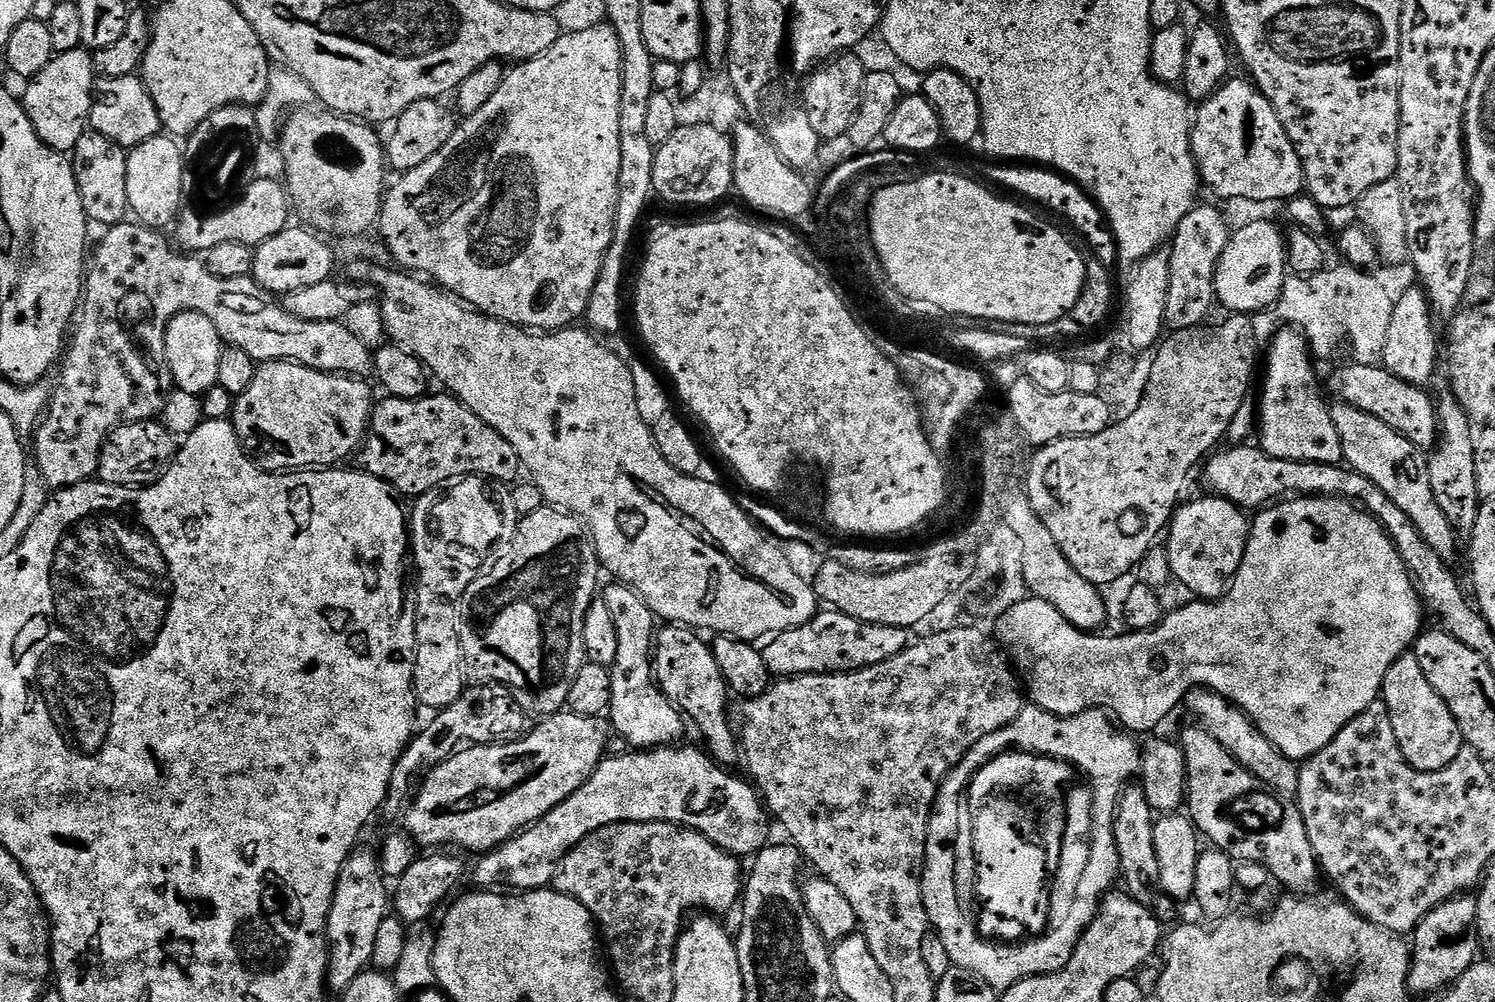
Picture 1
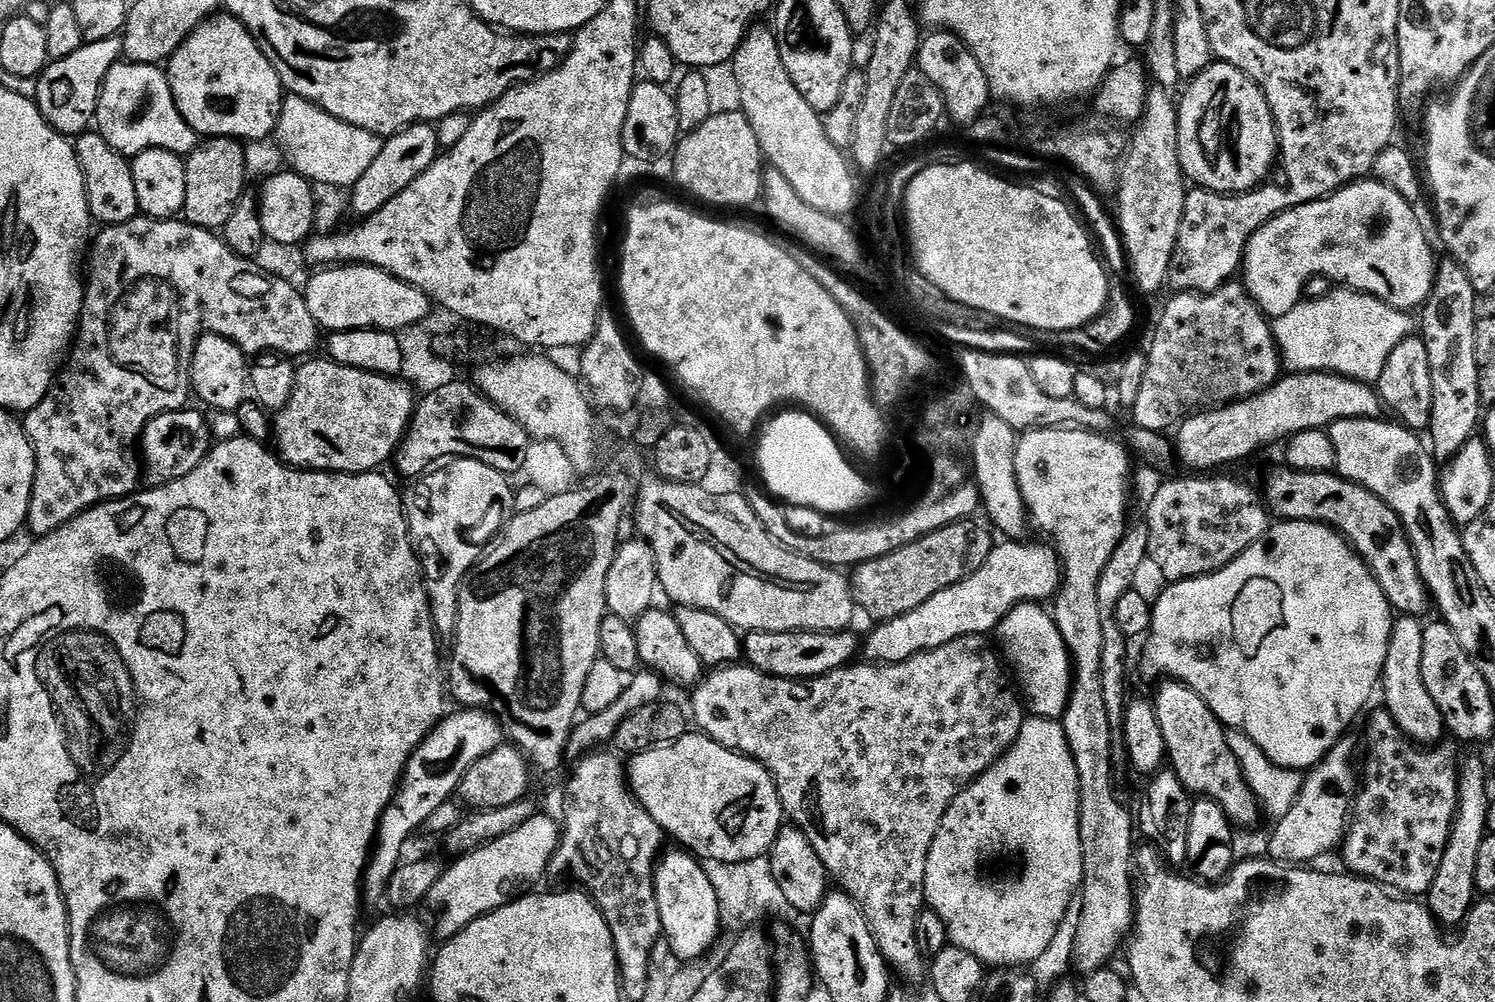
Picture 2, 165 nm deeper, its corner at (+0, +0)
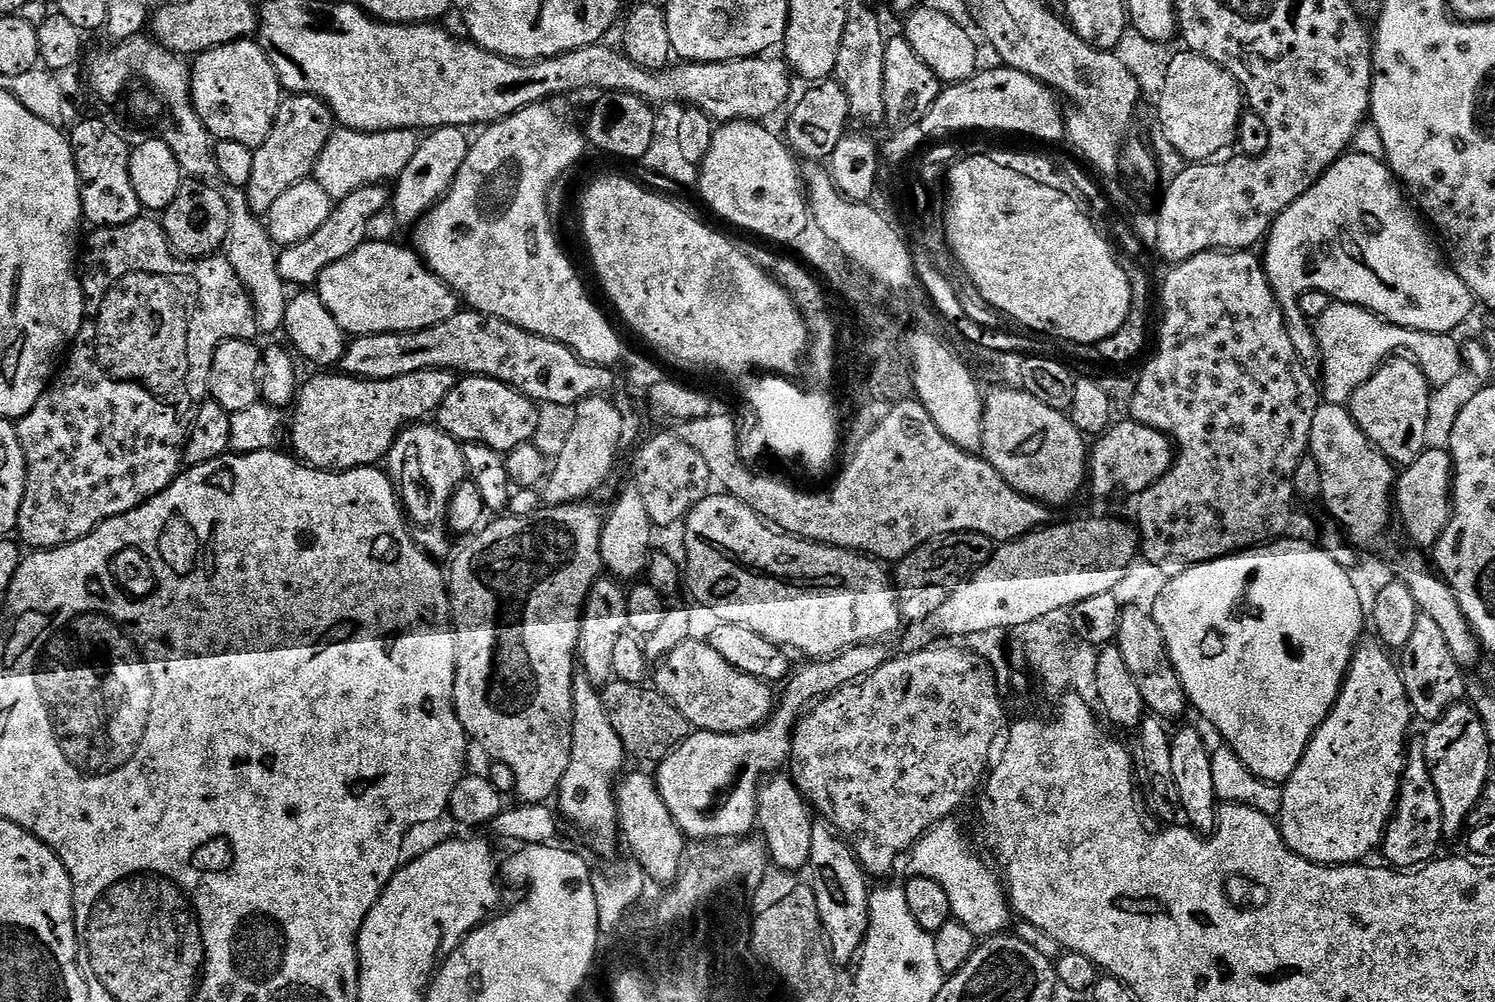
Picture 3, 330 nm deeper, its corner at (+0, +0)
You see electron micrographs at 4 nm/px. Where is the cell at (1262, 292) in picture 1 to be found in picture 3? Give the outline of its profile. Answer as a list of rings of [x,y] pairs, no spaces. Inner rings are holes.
[[[1355,150],[1341,156],[1307,192],[1275,217],[1266,237],[1268,249],[1262,252],[1264,269],[1289,323],[1294,350],[1313,378],[1321,375],[1322,368],[1316,329],[1299,309],[1299,300],[1307,292],[1321,292],[1341,304],[1357,304],[1390,324],[1419,332],[1452,334],[1459,324],[1467,322],[1474,305],[1473,294],[1466,282],[1458,278],[1445,253],[1432,245],[1427,231],[1425,221],[1414,211],[1405,189],[1387,163],[1366,158]]]

